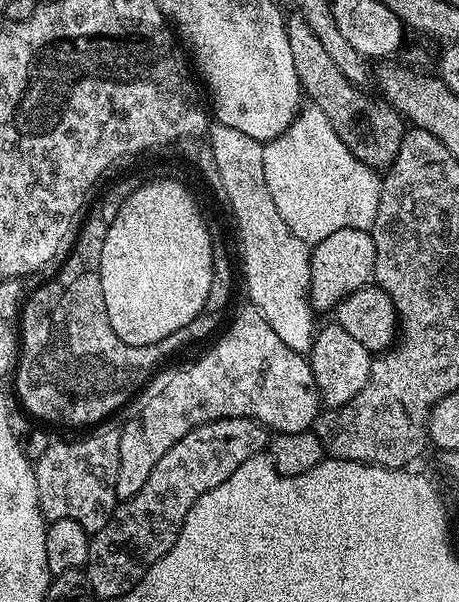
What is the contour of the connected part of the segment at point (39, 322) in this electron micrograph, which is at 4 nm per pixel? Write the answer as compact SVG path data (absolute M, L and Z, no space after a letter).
M99 206L88 209L89 217L80 225L71 247L69 257L60 261L61 269L46 284L26 295L19 317L19 343L21 355L17 361L17 396L21 404L34 416L34 421L49 424L66 424L69 428L85 430L108 421L112 412L132 401L133 392L133 350L117 341L105 324L105 312L101 309L101 259L103 258L103 242L107 238L109 221Z

